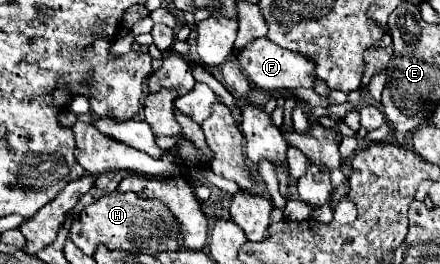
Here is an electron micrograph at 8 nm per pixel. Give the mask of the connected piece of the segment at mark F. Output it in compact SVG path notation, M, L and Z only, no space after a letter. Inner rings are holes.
M255 39L253 43L249 43L241 55L241 69L243 73L261 89L277 89L277 91L285 91L285 89L295 89L295 87L315 87L317 83L317 63L307 57L307 55L299 55L295 51L277 47L275 43L269 43L269 39Z

